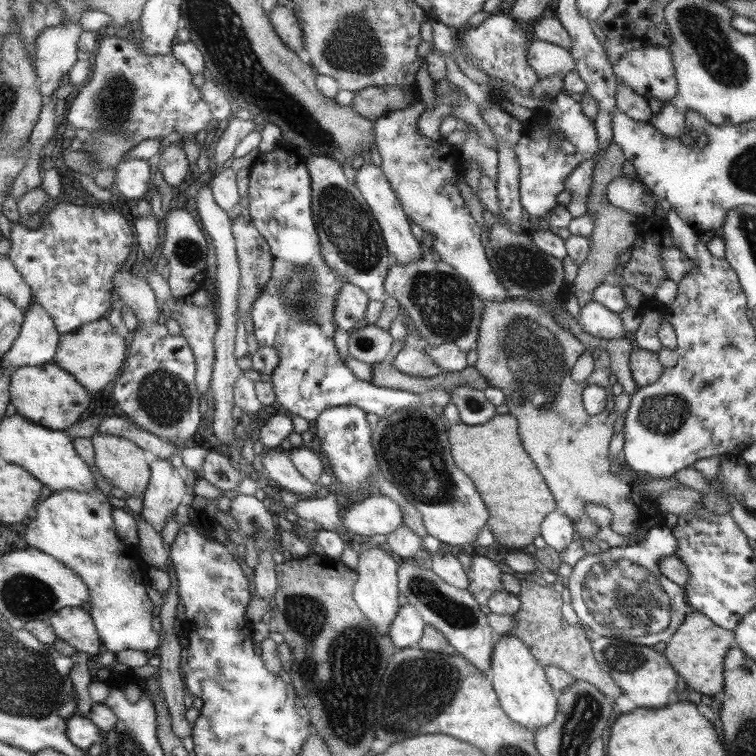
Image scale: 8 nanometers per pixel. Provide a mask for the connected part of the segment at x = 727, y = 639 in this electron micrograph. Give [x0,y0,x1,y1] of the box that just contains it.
[663,612,736,697]

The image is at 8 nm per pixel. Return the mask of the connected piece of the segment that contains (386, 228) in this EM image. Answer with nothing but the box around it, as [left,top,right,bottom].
[356,162,424,265]

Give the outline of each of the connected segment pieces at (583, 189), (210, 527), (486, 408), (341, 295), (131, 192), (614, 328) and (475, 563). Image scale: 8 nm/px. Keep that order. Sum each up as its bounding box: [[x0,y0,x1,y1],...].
[[565,159,595,218],[187,496,233,548],[450,386,497,425],[334,281,369,331],[113,158,152,198],[577,301,627,341],[467,553,504,605]]

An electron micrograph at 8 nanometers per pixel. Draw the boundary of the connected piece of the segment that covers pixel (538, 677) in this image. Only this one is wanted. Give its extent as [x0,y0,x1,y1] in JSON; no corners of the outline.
[489,636,558,731]

